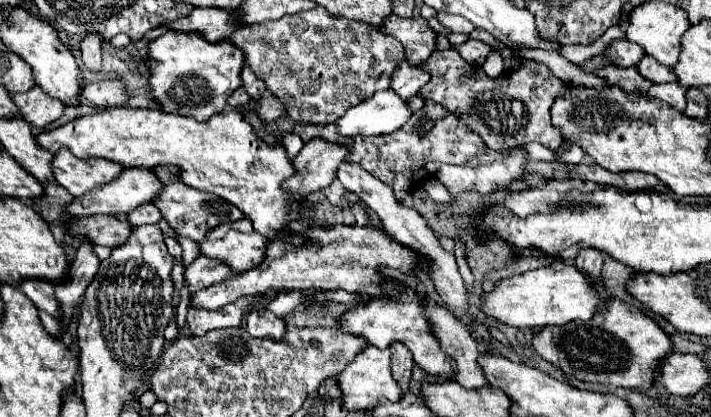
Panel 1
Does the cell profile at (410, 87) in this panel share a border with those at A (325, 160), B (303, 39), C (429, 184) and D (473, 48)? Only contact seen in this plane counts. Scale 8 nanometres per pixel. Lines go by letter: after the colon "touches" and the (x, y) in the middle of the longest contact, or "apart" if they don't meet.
A: apart
B: touches (393, 70)
C: apart
D: apart

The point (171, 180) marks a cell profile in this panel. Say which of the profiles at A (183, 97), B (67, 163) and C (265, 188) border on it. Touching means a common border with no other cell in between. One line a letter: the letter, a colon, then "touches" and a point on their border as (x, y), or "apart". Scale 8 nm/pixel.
A: apart
B: apart
C: touches (201, 190)

